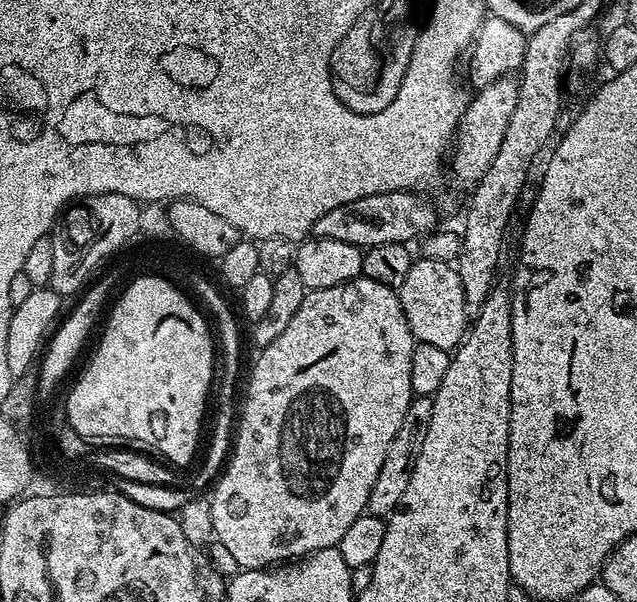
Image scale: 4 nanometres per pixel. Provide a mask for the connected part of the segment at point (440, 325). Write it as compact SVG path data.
M428 258L415 260L412 271L408 271L404 283L396 292L400 299L400 307L404 307L404 319L408 319L408 327L417 344L432 343L432 347L440 347L447 351L457 349L468 328L468 306L464 299L464 283L460 283L460 275L453 264Z

